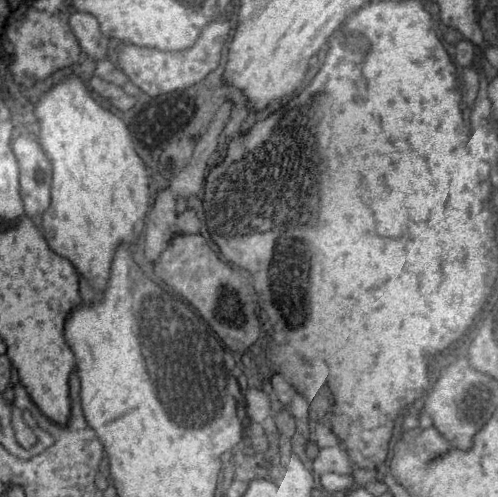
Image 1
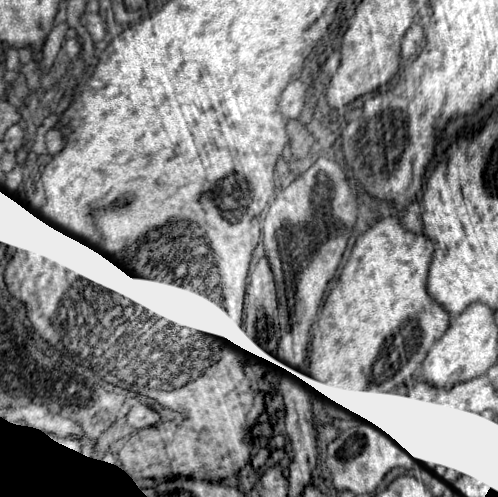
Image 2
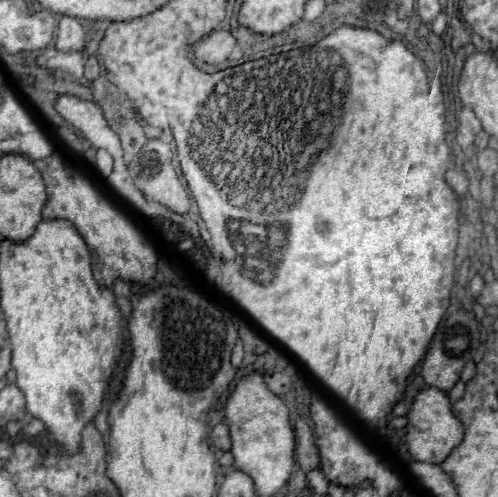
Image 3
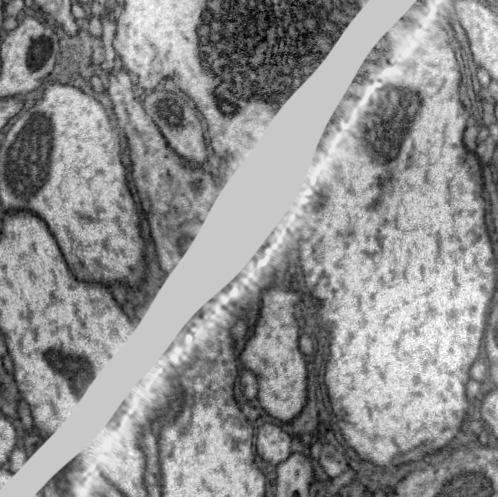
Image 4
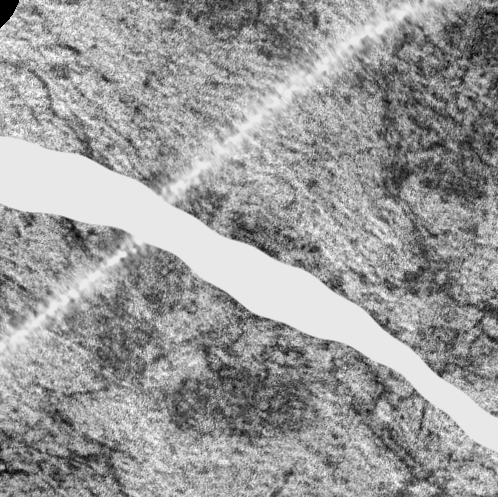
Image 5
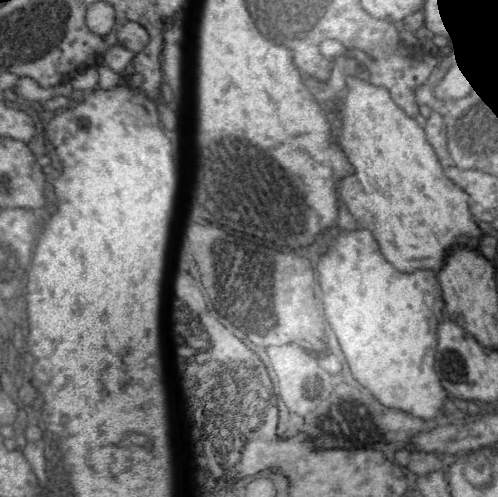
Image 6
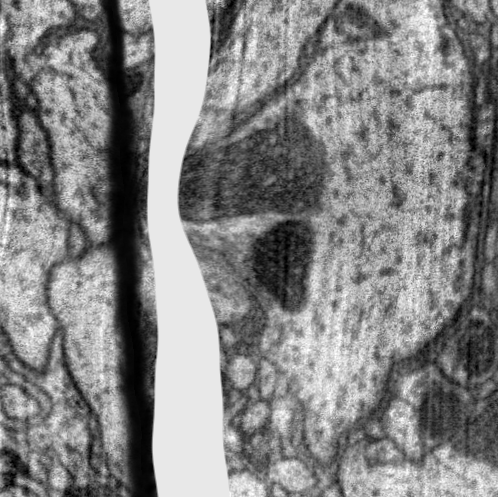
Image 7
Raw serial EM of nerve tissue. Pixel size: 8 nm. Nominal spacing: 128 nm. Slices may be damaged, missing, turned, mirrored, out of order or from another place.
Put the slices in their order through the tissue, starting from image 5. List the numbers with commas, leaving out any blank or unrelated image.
5, 7, 1, 6, 3, 2, 4

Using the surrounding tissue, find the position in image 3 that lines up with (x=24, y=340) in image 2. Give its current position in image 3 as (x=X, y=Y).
(x=368, y=31)

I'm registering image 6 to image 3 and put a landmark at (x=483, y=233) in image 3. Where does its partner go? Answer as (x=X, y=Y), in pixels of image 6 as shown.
(x=4, y=356)

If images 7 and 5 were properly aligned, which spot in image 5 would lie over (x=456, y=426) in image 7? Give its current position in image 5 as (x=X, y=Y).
(x=477, y=173)

